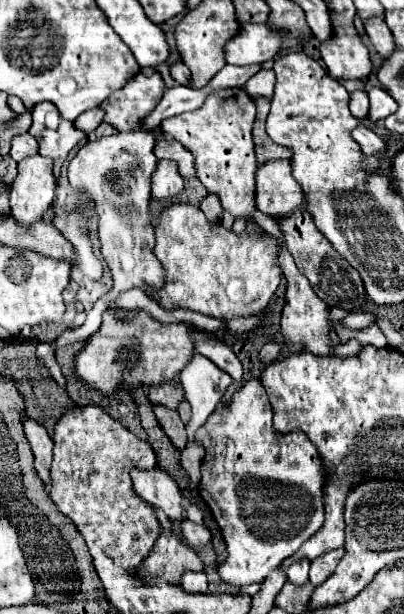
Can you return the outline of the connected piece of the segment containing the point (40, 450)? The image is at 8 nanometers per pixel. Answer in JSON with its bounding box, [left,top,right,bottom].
[23,417,53,483]

